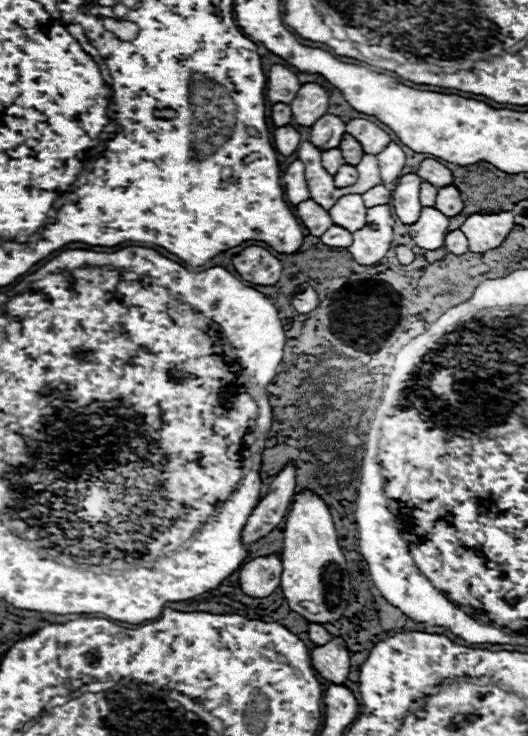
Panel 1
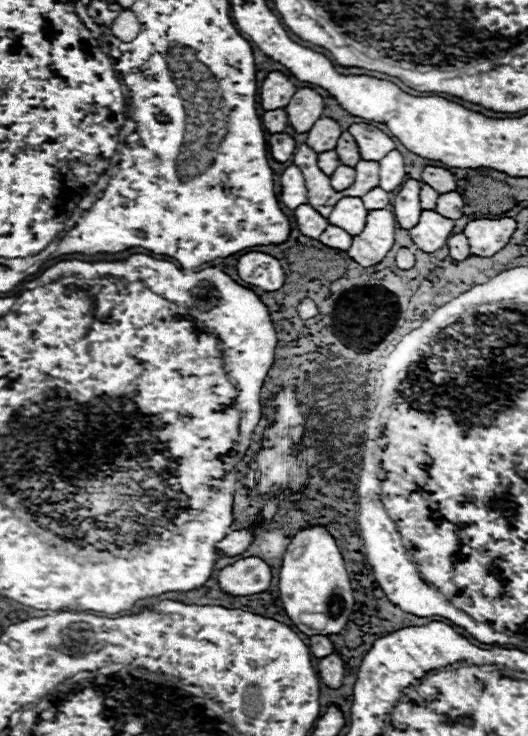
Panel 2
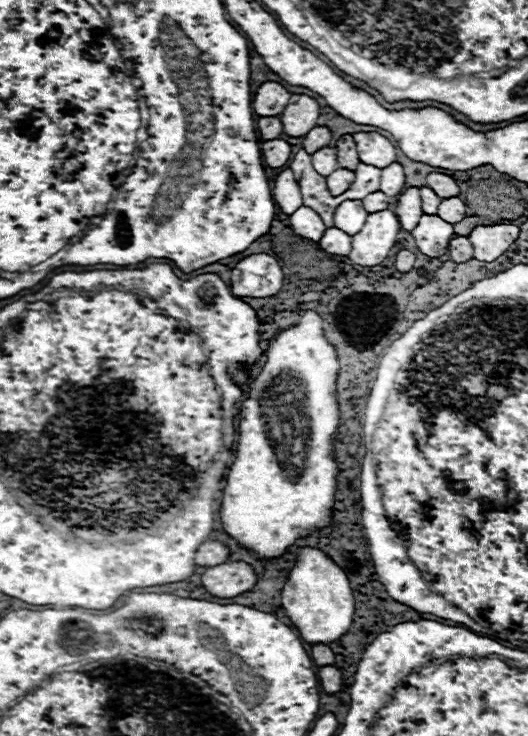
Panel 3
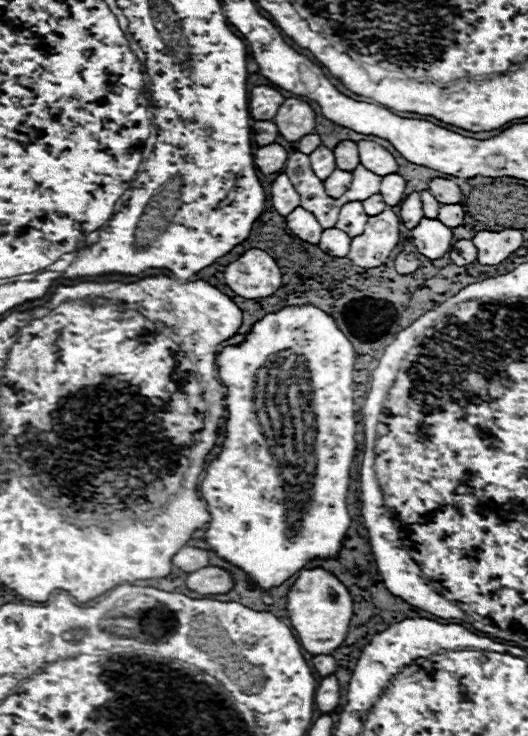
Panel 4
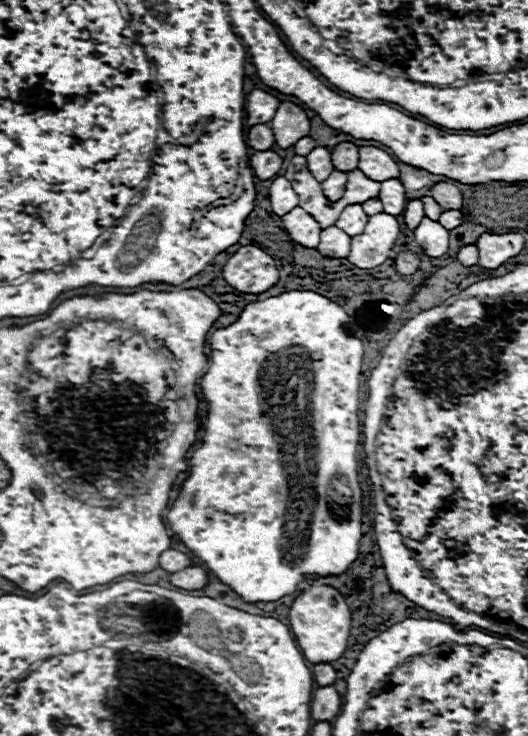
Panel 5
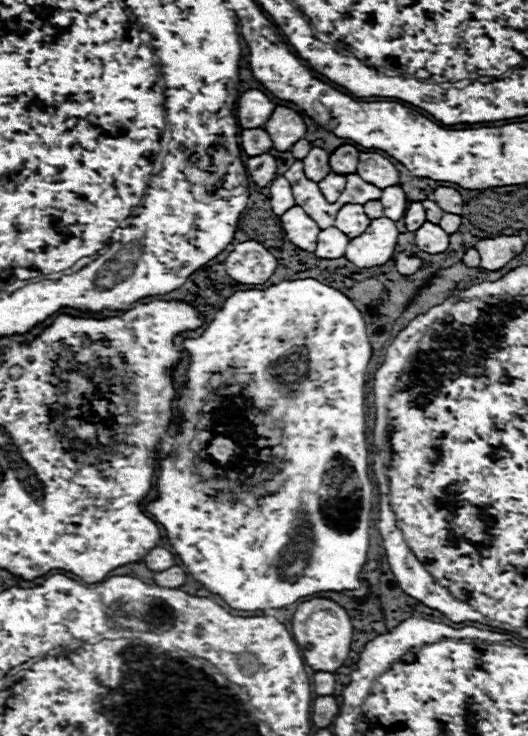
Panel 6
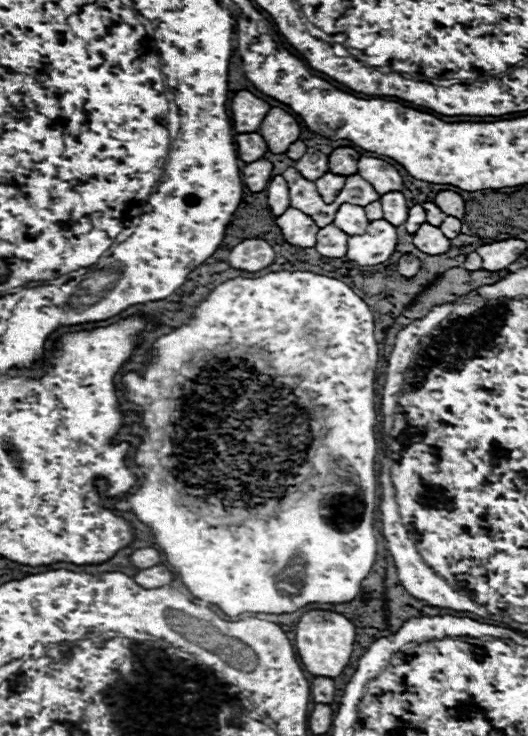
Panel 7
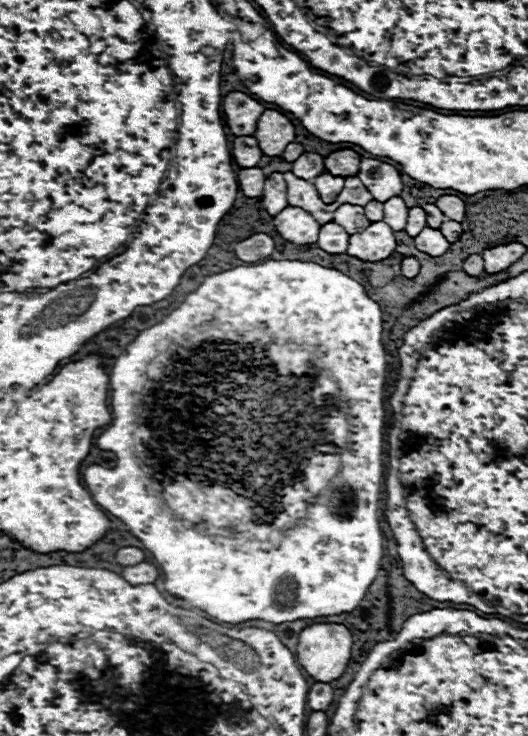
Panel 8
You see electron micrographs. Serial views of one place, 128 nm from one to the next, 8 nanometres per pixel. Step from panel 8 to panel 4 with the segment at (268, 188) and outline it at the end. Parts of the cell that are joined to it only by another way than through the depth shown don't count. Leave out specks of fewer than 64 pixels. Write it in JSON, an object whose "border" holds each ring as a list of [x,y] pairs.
{"border":[[[280,174],[272,184],[272,206],[280,216],[288,216],[292,208],[300,206],[300,196],[286,174]]]}

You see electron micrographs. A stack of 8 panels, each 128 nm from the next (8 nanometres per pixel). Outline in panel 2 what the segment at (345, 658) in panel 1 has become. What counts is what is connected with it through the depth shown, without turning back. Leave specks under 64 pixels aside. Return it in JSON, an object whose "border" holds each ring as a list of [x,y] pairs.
{"border":[[[332,652],[318,660],[318,674],[320,680],[330,688],[340,688],[344,680],[344,662],[338,652]]]}

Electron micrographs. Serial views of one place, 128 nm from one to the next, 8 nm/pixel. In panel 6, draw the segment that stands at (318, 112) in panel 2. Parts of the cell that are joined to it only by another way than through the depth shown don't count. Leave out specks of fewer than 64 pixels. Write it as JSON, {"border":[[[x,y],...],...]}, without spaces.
{"border":[[[276,106],[268,124],[264,124],[264,130],[270,134],[274,148],[286,152],[292,148],[292,144],[296,144],[296,140],[300,140],[306,134],[306,124],[296,110]]]}

